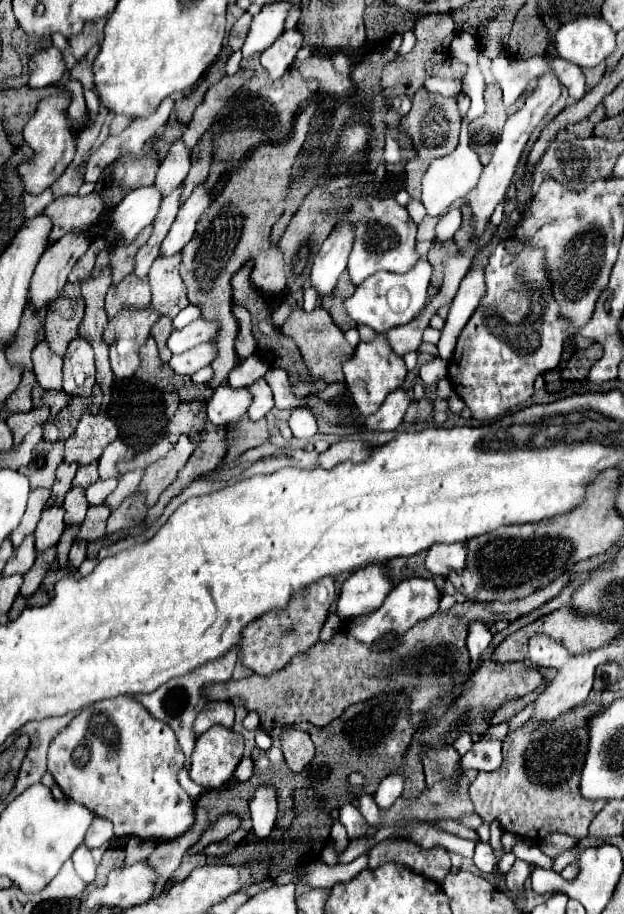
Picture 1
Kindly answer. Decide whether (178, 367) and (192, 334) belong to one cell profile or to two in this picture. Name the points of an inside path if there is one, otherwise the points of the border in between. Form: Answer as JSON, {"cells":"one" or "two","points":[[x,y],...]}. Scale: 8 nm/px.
{"cells":"two","points":[[173,355],[182,354],[182,352],[185,352],[186,350],[189,350],[194,346],[199,346],[203,343],[213,343]]}

